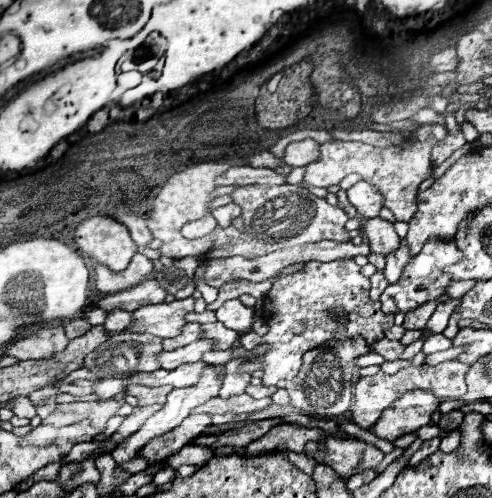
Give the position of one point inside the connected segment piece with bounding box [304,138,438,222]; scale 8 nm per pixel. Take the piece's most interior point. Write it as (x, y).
(396, 172)

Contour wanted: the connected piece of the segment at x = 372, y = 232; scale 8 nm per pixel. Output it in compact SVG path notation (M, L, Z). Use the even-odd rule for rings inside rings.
M370 218L370 220L366 220L364 232L368 236L370 250L374 254L384 256L384 258L388 254L394 254L398 250L398 246L400 246L400 238L394 232L394 224L386 222L382 218Z

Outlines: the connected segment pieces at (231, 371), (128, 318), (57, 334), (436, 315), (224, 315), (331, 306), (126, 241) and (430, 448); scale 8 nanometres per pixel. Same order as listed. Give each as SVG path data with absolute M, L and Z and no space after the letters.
M238 358L238 360L230 360L230 362L226 364L228 376L226 376L224 386L222 386L222 392L220 392L222 398L230 398L230 396L236 396L236 394L242 394L244 388L248 386L250 376L248 376L248 374L238 374L240 364L242 364L242 358Z
M116 310L108 316L108 320L104 322L106 330L108 332L126 332L128 328L134 326L134 318L132 318L132 312L126 312L126 310Z
M38 328L36 334L26 334L22 340L8 346L6 354L14 356L18 360L40 360L40 358L52 358L56 352L62 352L68 346L68 338L64 334L64 328Z
M453 299L447 302L439 302L434 313L432 314L426 328L422 332L442 333L448 326L449 317L453 309L461 302L460 299Z
M228 300L216 310L216 318L230 330L246 332L252 328L254 310L246 308L240 300Z
M354 260L306 262L302 272L278 278L264 298L264 320L270 328L268 334L246 334L240 340L240 344L250 350L262 342L268 344L268 350L262 356L256 356L256 360L264 362L262 382L266 386L276 386L278 380L294 378L300 372L302 356L308 350L326 344L326 340L350 340L362 336L368 348L382 340L384 332L394 326L394 315L370 310L372 300L366 292L370 292L370 280L362 276L360 266Z
M92 216L84 220L76 228L74 242L82 256L92 258L96 264L106 266L112 272L122 272L138 252L128 228L106 216Z
M432 438L432 440L426 440L424 444L422 444L422 448L410 458L410 466L418 466L422 460L426 460L430 454L434 454L436 450L438 450L438 446L440 446L440 438Z

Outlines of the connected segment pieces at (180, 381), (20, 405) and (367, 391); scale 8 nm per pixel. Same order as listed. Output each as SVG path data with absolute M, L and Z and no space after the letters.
M194 362L194 364L182 364L174 370L170 370L164 378L157 379L155 377L146 377L142 380L142 384L145 386L160 386L166 385L170 388L184 388L184 386L194 386L198 384L204 368L208 364L206 362Z
M14 398L12 412L20 418L34 418L36 416L36 408L28 398Z
M454 360L454 370L452 368L446 368L448 364L436 364L436 366L428 366L428 364L422 364L422 366L410 366L410 368L404 368L396 374L384 374L384 372L378 372L374 376L362 376L356 386L354 386L354 404L352 404L352 420L360 426L360 428L372 428L380 414L390 408L390 404L394 404L394 400L398 400L398 396L404 396L406 392L410 392L412 388L422 388L422 390L430 390L430 392L436 392L438 398L448 398L448 396L454 396L454 398L462 398L466 392L468 392L468 386L466 386L466 372L470 370L470 364L462 364L458 360Z

